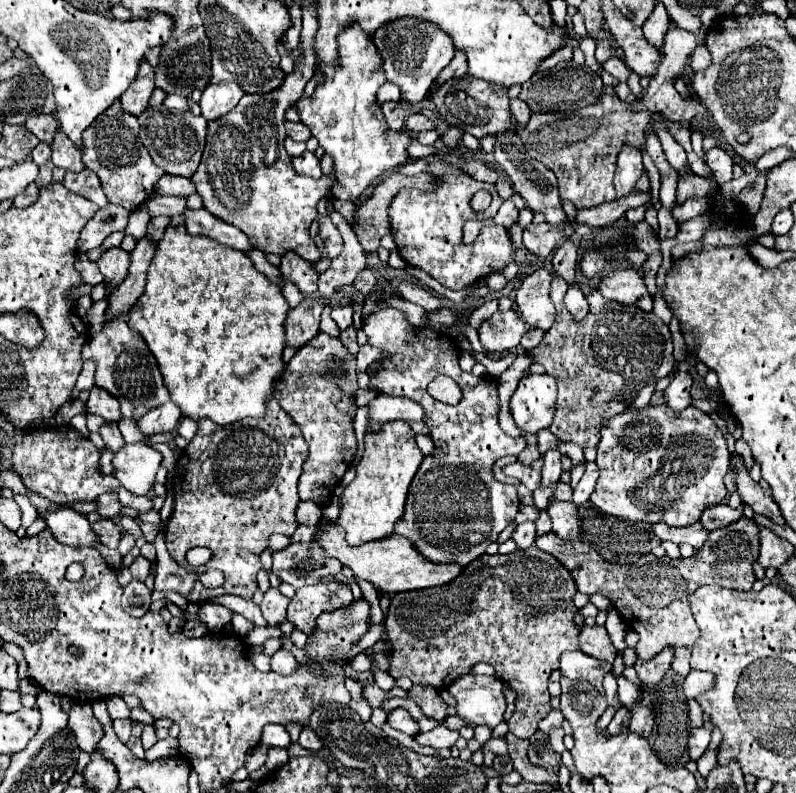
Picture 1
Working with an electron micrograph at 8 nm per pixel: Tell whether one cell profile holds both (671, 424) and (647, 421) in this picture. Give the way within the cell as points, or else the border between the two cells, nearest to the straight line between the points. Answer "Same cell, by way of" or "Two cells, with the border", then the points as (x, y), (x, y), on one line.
Same cell, by way of (659, 430)

